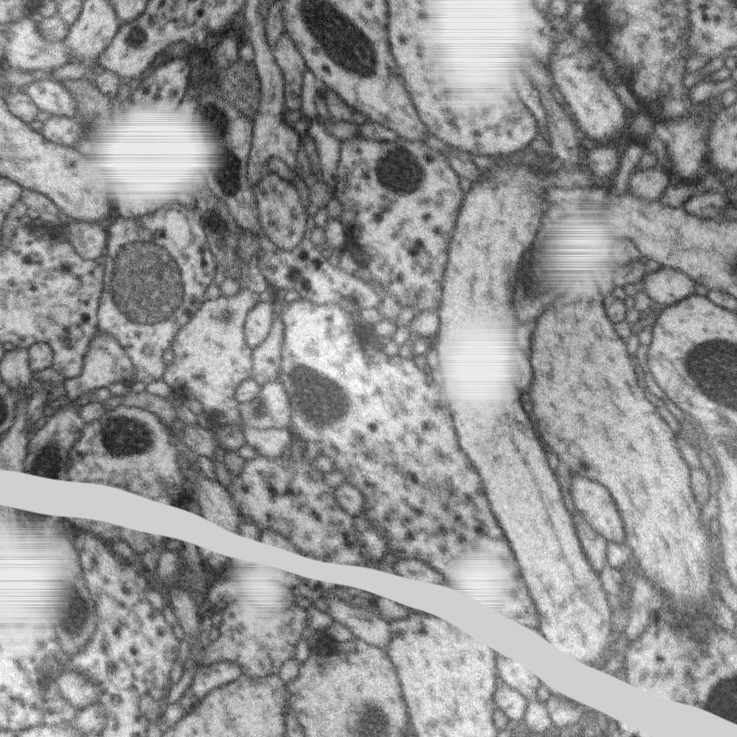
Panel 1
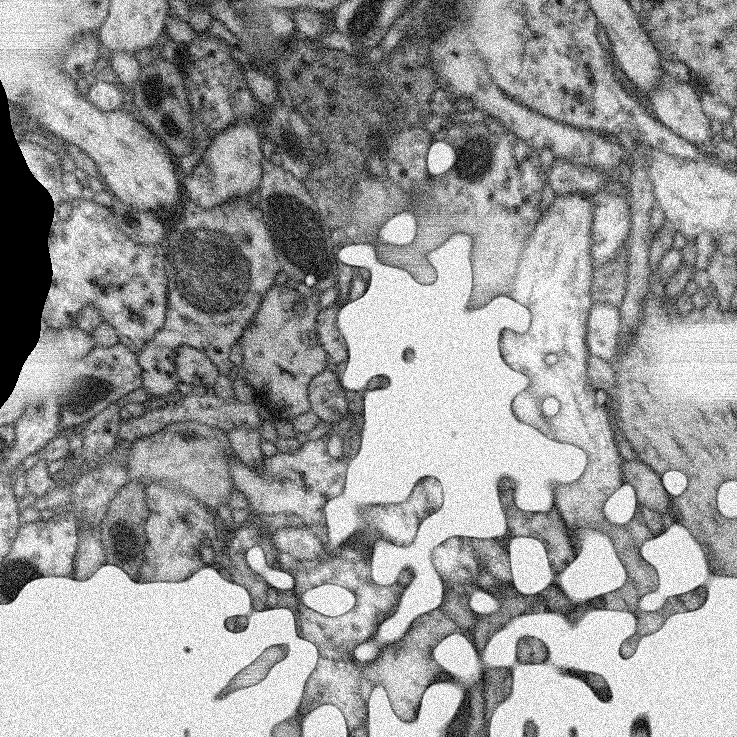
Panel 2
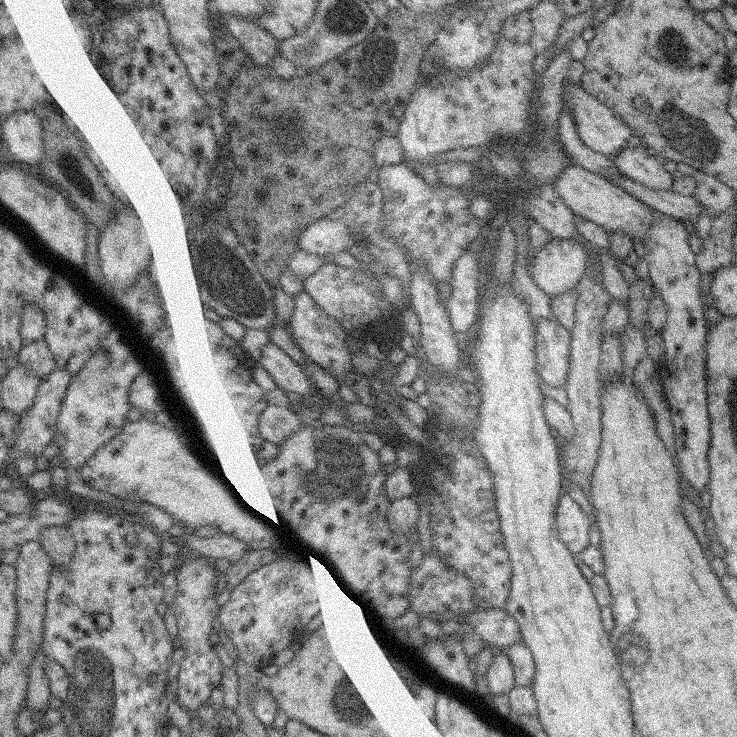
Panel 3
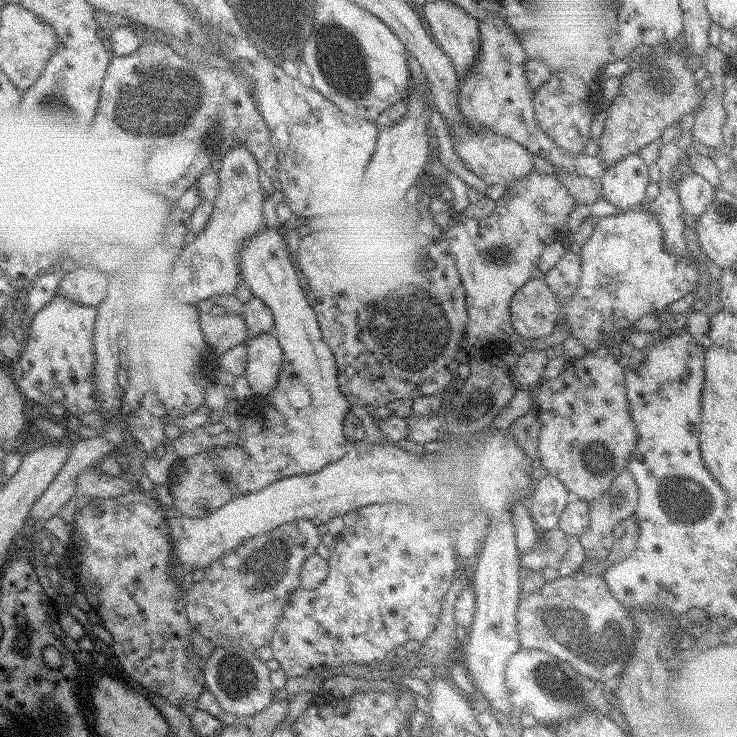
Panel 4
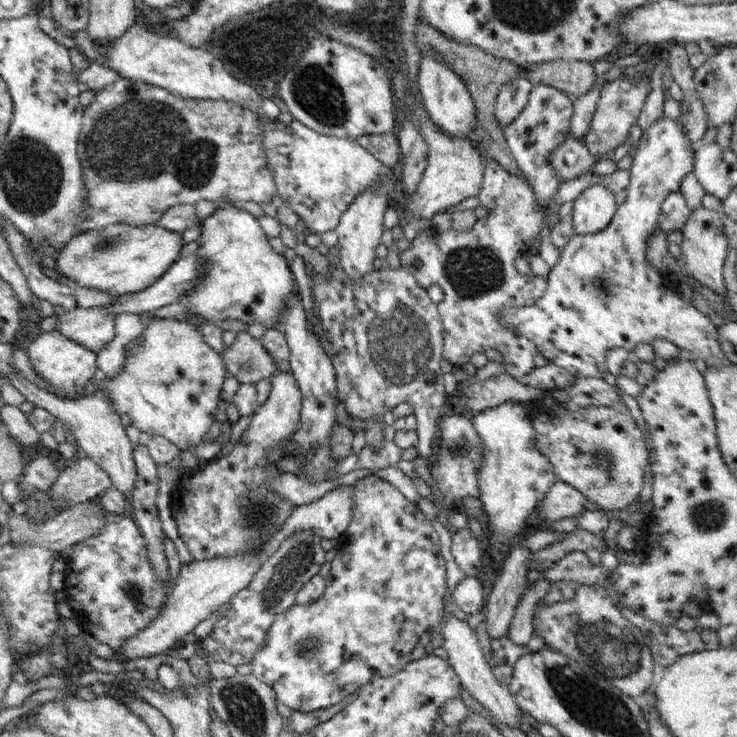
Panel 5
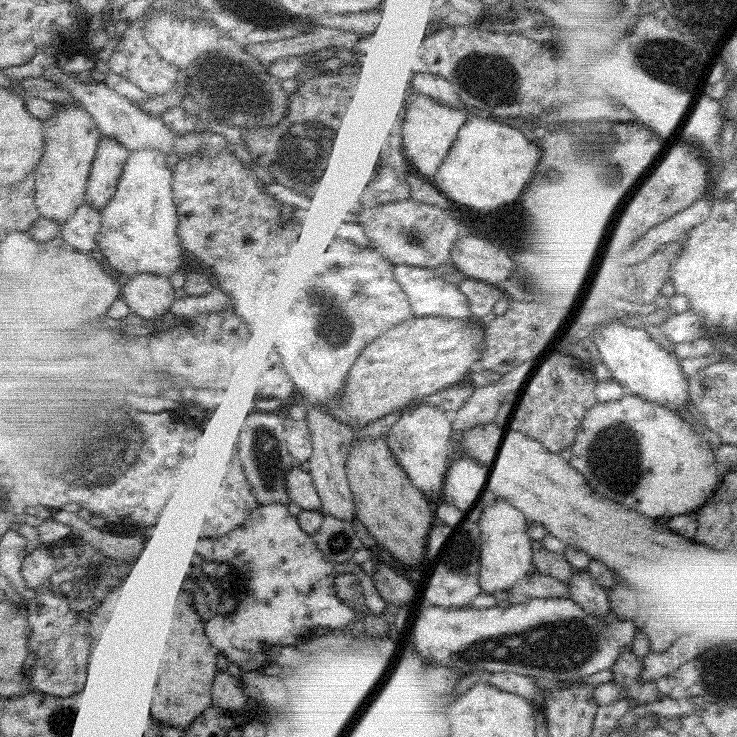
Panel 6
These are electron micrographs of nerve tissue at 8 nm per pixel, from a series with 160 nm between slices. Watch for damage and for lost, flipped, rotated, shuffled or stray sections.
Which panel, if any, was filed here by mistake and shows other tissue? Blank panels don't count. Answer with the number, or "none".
6

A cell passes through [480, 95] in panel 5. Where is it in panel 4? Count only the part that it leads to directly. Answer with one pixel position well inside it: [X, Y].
[587, 191]

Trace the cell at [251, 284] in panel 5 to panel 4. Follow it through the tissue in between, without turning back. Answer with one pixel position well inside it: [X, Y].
[209, 265]

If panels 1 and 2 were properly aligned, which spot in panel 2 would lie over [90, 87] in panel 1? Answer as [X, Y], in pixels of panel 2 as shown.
[151, 46]

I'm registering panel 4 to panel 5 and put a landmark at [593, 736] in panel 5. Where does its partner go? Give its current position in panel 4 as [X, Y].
[583, 730]

